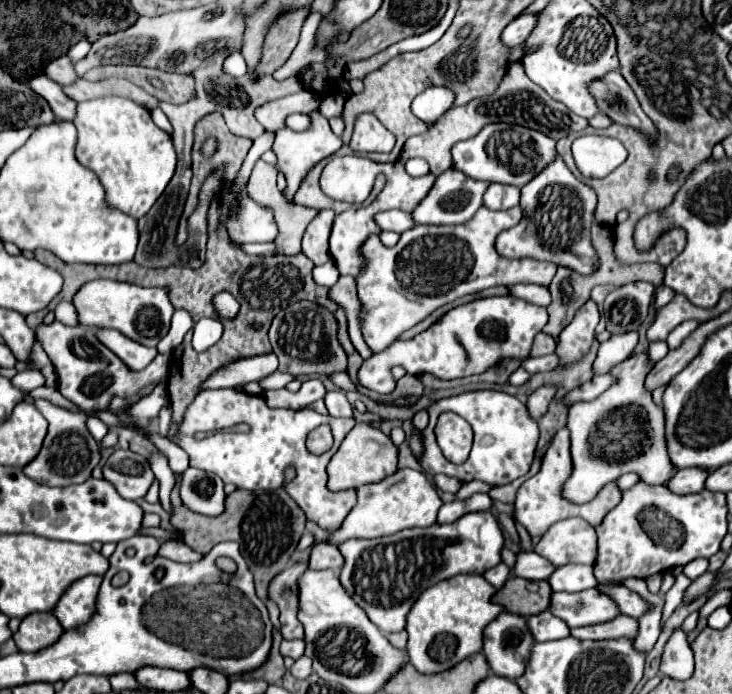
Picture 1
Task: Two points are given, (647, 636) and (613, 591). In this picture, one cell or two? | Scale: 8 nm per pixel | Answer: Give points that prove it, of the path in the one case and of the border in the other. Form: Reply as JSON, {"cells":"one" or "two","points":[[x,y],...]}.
{"cells":"two","points":[[623,583],[629,590],[636,592],[636,595],[639,595],[640,599],[644,600],[644,603],[648,604],[648,612],[645,612],[638,619]]}

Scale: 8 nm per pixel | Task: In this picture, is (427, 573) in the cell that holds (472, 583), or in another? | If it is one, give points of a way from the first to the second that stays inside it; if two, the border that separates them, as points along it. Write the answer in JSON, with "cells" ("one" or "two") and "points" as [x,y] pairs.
{"cells":"two","points":[[406,624],[407,614],[411,611],[413,604],[421,595],[421,592],[429,588],[429,586],[459,574],[483,575]]}

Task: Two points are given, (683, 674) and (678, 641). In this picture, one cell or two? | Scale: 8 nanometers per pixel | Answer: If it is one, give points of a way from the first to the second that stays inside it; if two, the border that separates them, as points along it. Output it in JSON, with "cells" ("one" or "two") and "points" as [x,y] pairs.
{"cells":"one","points":[[683,658]]}

